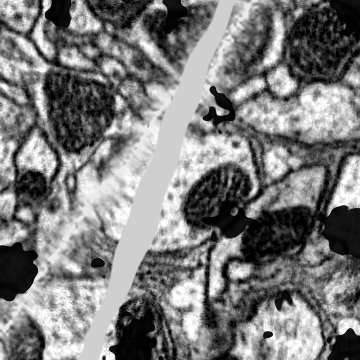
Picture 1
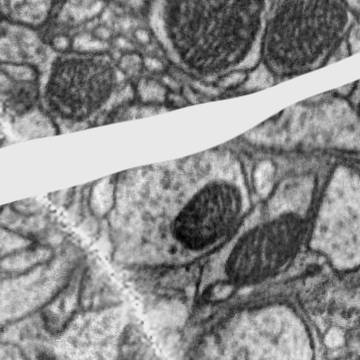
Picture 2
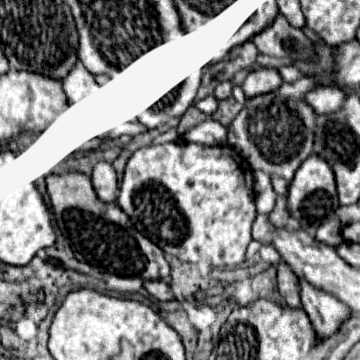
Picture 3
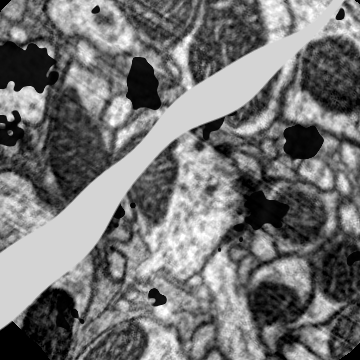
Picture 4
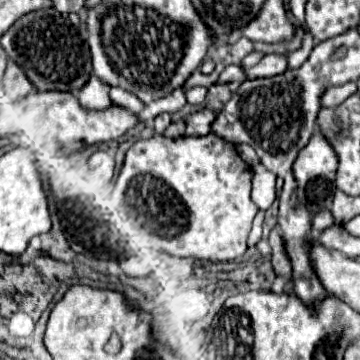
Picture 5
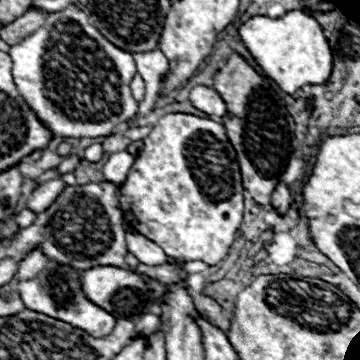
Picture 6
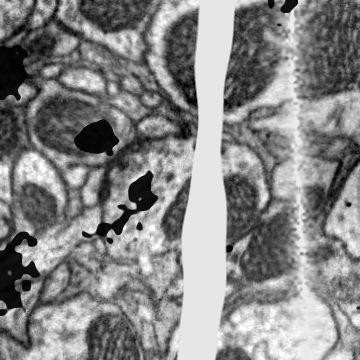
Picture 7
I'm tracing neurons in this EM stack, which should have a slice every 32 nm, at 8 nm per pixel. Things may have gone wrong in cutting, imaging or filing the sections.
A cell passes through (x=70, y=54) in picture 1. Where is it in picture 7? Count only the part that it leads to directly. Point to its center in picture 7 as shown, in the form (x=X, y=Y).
(x=82, y=79)

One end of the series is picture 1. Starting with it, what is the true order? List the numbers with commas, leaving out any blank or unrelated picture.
1, 5, 2, 6, 3, 7, 4

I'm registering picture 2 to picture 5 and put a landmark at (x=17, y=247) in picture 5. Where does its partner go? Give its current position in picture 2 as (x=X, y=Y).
(x=339, y=264)

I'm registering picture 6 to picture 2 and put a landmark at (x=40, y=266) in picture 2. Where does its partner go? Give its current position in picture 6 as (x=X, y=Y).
(x=167, y=344)

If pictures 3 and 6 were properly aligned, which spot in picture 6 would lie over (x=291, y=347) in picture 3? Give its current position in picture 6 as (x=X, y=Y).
(x=267, y=345)

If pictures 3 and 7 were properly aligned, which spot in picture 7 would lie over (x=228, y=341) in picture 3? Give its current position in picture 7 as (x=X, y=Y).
(x=123, y=334)

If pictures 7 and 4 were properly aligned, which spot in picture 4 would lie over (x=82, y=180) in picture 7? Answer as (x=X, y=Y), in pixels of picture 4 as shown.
(x=256, y=246)

